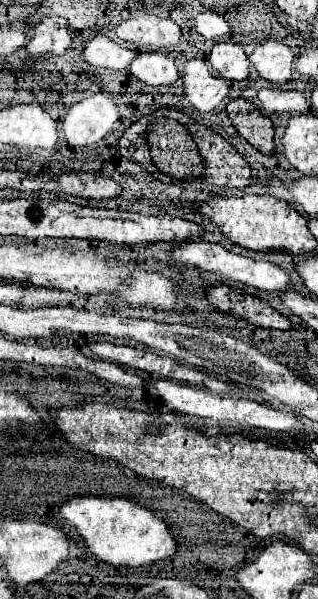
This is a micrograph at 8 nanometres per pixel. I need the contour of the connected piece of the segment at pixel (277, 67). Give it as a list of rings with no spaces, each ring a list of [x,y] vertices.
[[[269,39],[261,45],[261,49],[253,49],[249,53],[249,61],[257,69],[257,73],[271,83],[285,83],[291,79],[293,71],[293,53],[281,41]]]

